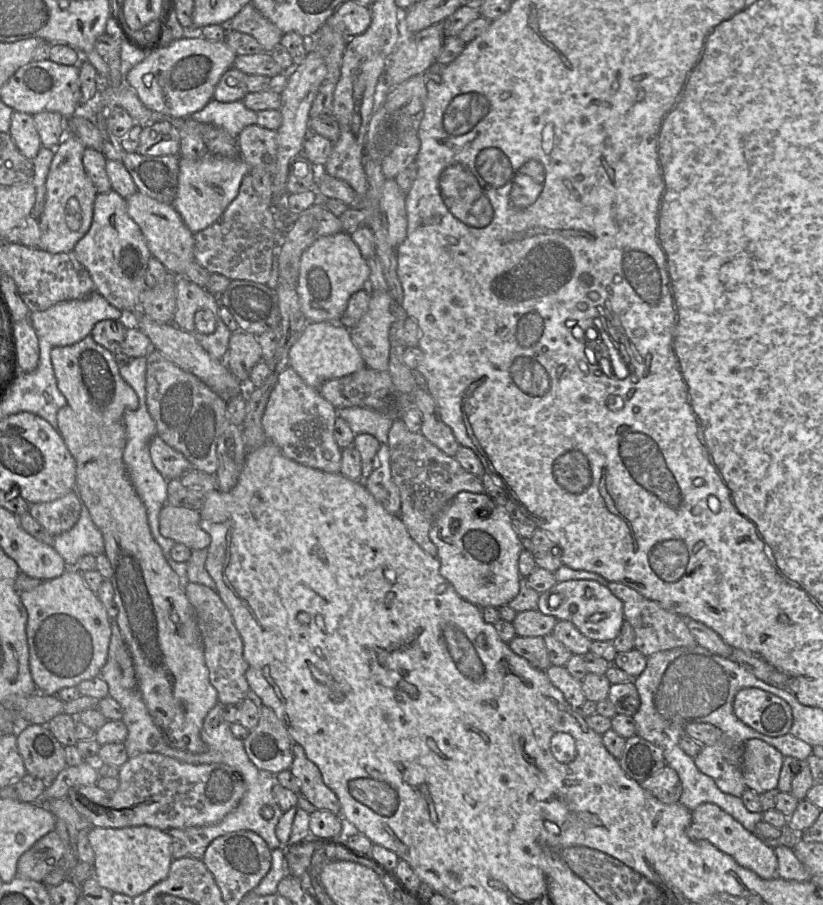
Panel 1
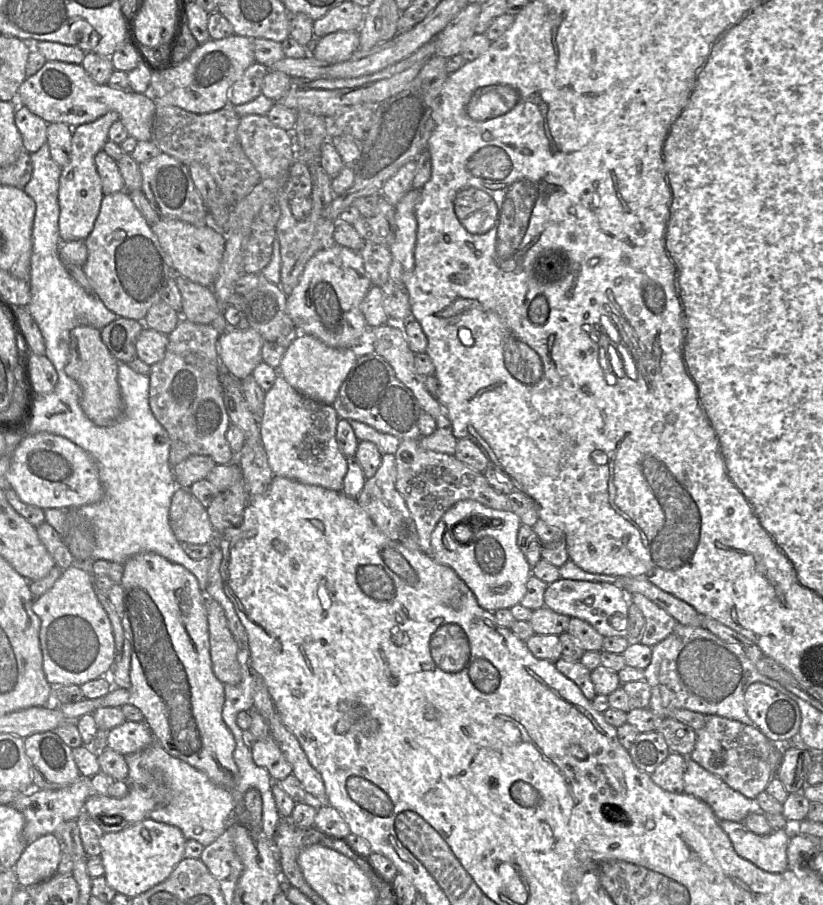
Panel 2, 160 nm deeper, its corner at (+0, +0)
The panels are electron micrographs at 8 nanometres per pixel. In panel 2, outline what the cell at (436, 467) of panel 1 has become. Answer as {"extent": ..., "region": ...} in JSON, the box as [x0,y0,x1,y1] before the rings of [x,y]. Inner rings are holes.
{"extent":[394,440,510,554],"region":[[[419,440],[400,442],[394,454],[397,476],[396,489],[404,498],[415,522],[420,549],[431,554],[431,534],[442,516],[454,504],[462,500],[475,500],[496,510],[510,510],[508,497],[489,485],[482,472],[459,461],[454,455],[435,452],[420,446]]]}

